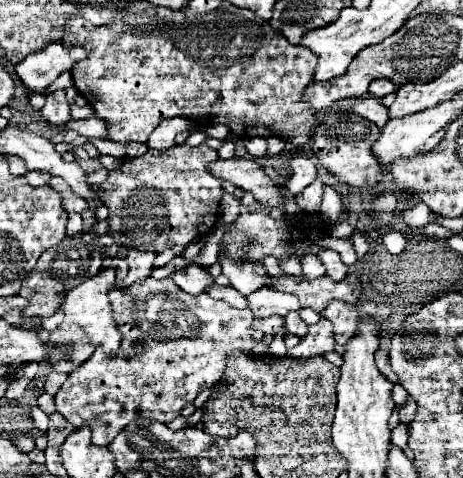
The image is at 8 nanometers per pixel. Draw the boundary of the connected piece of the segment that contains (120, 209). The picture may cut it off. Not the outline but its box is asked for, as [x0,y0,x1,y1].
[93,143,223,269]

